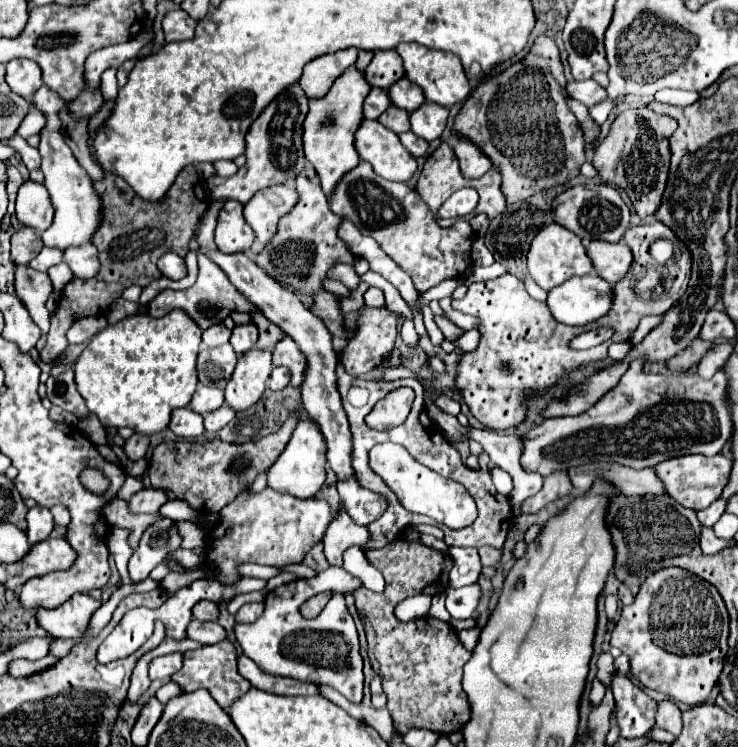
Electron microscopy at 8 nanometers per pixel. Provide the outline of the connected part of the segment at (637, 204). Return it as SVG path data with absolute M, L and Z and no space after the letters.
M626 109L614 119L606 139L594 149L592 165L598 169L602 181L624 189L642 219L654 215L660 207L670 169L668 139L676 127L678 123L668 115L650 109Z

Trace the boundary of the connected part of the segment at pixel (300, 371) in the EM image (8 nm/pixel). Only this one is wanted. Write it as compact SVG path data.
M286 337L276 345L274 351L274 365L286 365L292 373L292 385L300 387L300 383L304 381L304 367L306 367L306 359L304 355L298 351L294 339Z

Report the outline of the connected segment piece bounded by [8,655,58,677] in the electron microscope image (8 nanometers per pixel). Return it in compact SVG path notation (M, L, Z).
M46 655L46 657L40 659L40 661L20 659L20 661L14 661L14 663L10 665L10 671L8 671L8 673L10 673L12 677L28 677L28 675L34 675L34 673L38 673L38 671L44 671L44 669L52 667L56 661L58 661L58 659L52 657L52 655Z

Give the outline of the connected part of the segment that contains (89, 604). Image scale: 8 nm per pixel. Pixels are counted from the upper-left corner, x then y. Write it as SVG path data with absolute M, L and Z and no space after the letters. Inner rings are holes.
M84 593L68 599L64 607L56 607L50 611L40 609L36 617L38 617L38 623L48 631L48 635L70 639L70 637L80 637L86 631L90 617L100 605L102 603L98 599Z

